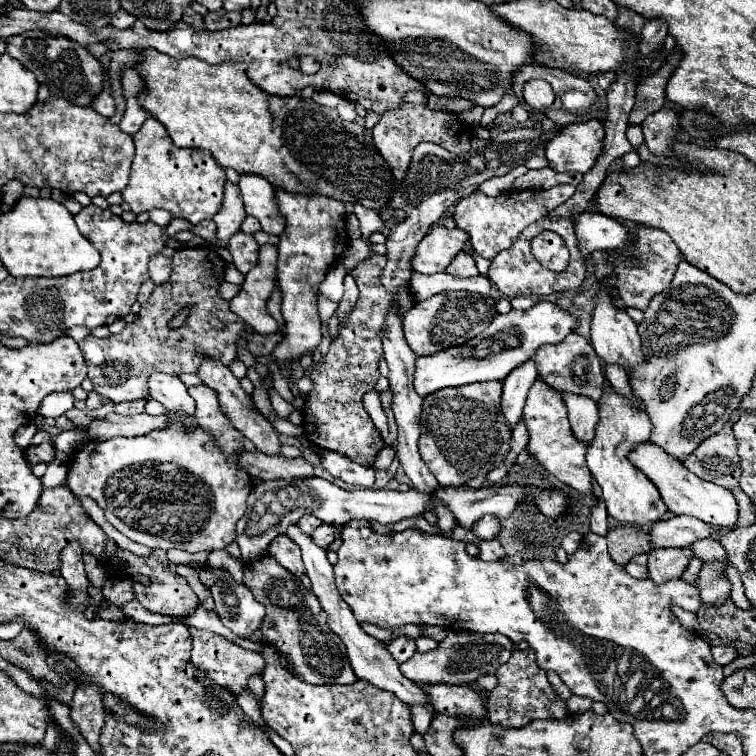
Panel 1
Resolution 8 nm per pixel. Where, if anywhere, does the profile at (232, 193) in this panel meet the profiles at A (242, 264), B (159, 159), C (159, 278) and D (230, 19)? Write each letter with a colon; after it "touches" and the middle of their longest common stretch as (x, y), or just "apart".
A: touches (231, 238)
B: touches (222, 200)
C: apart
D: apart

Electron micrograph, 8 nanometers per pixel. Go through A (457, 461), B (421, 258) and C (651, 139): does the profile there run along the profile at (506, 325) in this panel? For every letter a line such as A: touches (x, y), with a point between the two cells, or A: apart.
A: touches (462, 385)
B: apart
C: apart

